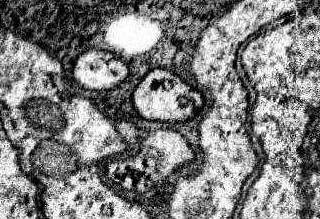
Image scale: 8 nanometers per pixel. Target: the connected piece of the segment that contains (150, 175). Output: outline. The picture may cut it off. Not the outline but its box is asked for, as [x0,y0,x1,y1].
[107,129,195,193]

